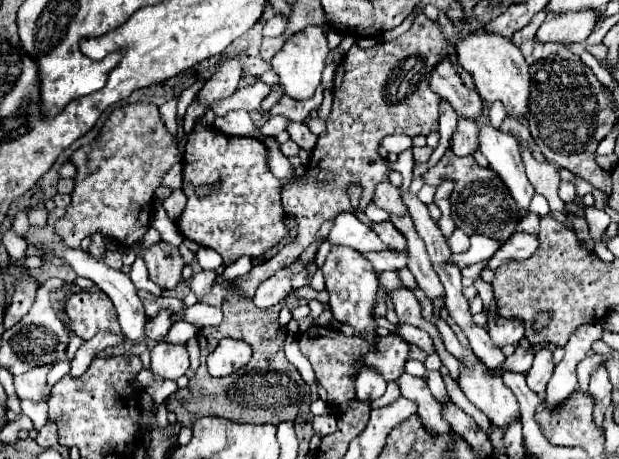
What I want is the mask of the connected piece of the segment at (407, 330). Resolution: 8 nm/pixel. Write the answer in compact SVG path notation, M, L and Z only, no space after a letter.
M398 323L396 325L396 335L404 337L404 341L408 341L410 345L418 345L420 349L424 349L426 353L434 353L434 341L430 339L430 335L414 325L408 325L408 323Z

